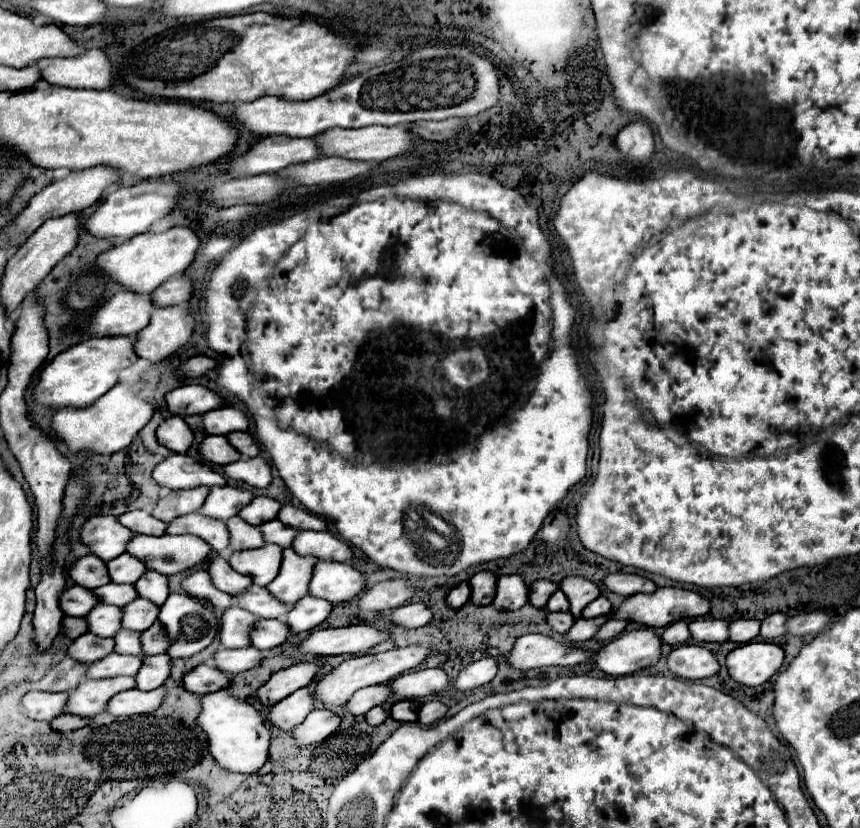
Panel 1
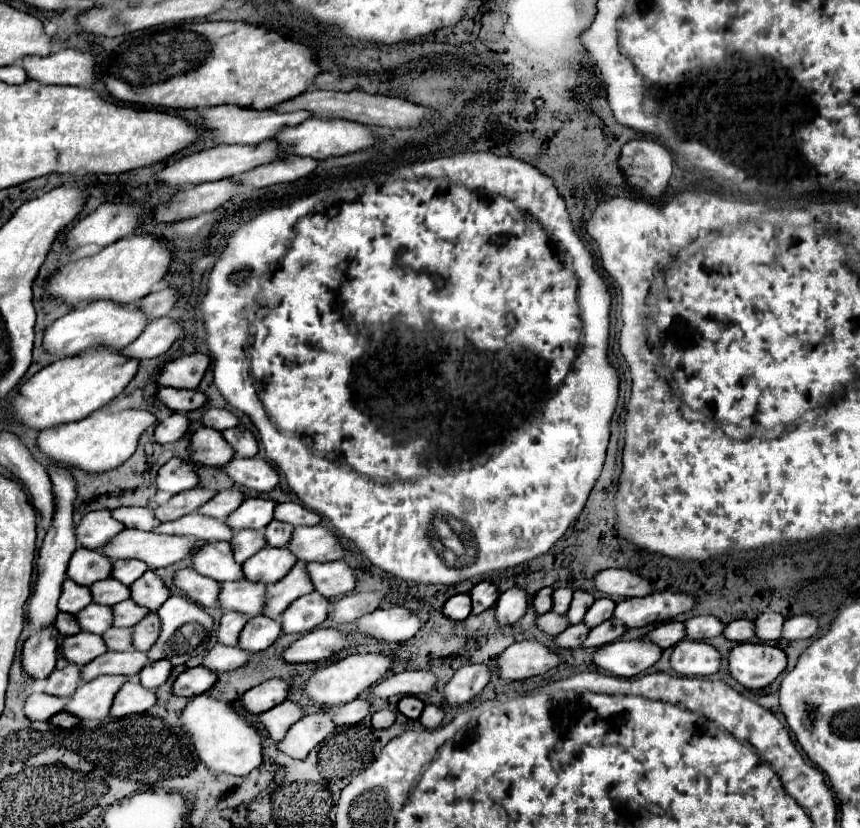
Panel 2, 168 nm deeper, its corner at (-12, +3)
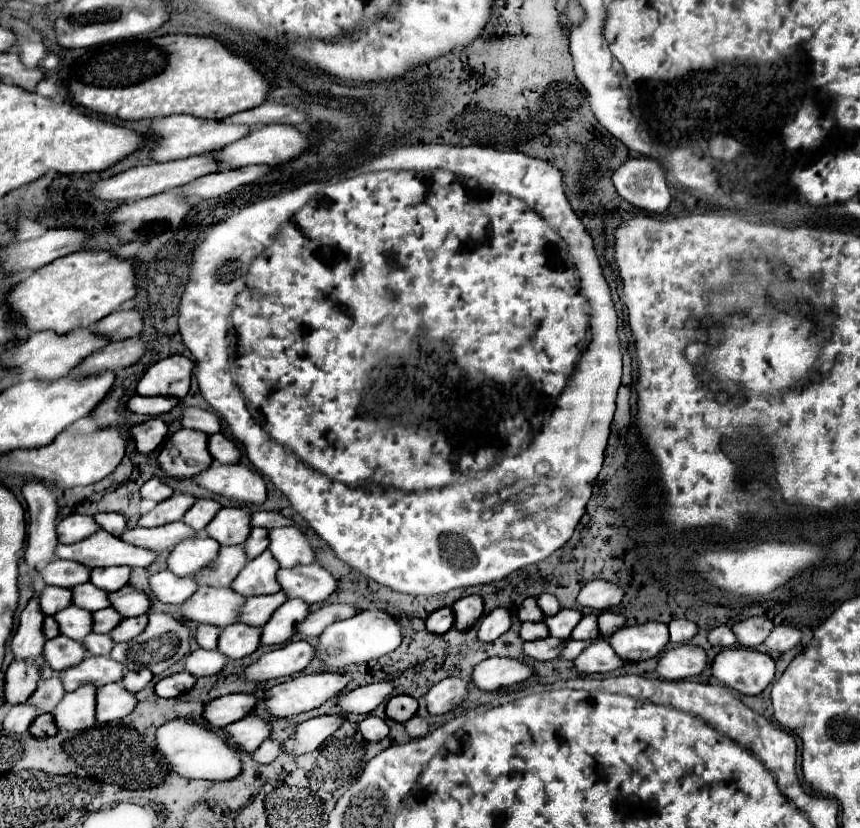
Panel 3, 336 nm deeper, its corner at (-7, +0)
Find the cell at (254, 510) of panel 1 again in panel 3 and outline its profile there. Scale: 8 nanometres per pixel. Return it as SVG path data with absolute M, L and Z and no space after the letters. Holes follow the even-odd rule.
M225 507L207 525L205 535L219 541L219 545L241 545L249 537L251 513L243 507Z

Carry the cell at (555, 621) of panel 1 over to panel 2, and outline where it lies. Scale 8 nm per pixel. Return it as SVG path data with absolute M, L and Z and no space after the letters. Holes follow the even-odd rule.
M554 610L546 612L544 616L538 616L538 628L544 630L546 634L550 634L550 636L558 636L558 634L564 632L568 626L570 626L568 618L556 614Z

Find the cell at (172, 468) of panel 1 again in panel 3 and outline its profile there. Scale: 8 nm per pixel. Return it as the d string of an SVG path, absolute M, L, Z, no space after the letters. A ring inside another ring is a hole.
M153 477L153 479L149 479L143 487L141 487L141 497L143 499L151 499L151 501L155 501L155 503L161 503L161 501L165 501L167 497L171 497L171 487L167 487L159 477Z

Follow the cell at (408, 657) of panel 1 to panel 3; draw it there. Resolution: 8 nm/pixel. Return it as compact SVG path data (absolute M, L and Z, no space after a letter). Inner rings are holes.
M317 673L299 675L291 681L279 683L267 691L265 709L271 717L293 717L323 705L327 699L339 695L349 685L349 675Z

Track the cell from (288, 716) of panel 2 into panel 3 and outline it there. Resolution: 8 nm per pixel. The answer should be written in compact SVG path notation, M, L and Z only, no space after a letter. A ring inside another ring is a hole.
M247 715L241 721L227 725L225 733L233 745L247 753L253 753L269 737L269 721L265 721L263 717Z

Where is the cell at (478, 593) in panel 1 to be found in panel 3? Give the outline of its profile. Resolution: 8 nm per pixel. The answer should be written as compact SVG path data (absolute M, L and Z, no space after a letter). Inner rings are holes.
M479 595L463 597L457 603L453 603L453 615L455 615L453 627L459 631L467 631L477 623L481 613L483 613L483 599Z

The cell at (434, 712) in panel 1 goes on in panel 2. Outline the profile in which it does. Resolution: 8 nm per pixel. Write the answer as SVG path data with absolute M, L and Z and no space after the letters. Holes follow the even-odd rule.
M426 706L422 716L420 716L420 722L426 726L426 728L438 728L440 722L444 718L444 710L440 706Z

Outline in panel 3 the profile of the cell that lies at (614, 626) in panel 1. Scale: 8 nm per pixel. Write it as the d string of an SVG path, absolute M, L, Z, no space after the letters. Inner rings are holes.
M569 639L559 655L559 659L575 659L585 647L589 645L589 641L575 641L575 639Z

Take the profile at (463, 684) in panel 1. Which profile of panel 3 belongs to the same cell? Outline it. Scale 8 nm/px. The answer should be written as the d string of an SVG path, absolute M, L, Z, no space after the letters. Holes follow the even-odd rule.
M447 677L427 691L425 695L427 711L433 715L443 715L461 705L465 697L467 697L467 683L459 677Z

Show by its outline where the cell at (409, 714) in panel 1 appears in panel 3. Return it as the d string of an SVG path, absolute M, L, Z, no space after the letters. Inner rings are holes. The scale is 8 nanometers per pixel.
M397 695L387 701L387 717L399 723L409 721L417 713L417 701L409 695Z

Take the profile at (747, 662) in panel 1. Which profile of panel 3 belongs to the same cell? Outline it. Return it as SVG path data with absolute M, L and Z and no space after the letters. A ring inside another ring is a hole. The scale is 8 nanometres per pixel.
M725 649L713 659L711 673L743 695L759 695L775 677L775 661L751 649Z

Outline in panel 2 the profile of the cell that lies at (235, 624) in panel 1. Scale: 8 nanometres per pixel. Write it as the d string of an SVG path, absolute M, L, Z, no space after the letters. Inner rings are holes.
M226 612L220 620L220 628L218 628L218 640L226 646L238 646L238 638L240 638L240 630L244 630L248 618L244 618L244 614L236 614L236 612Z

